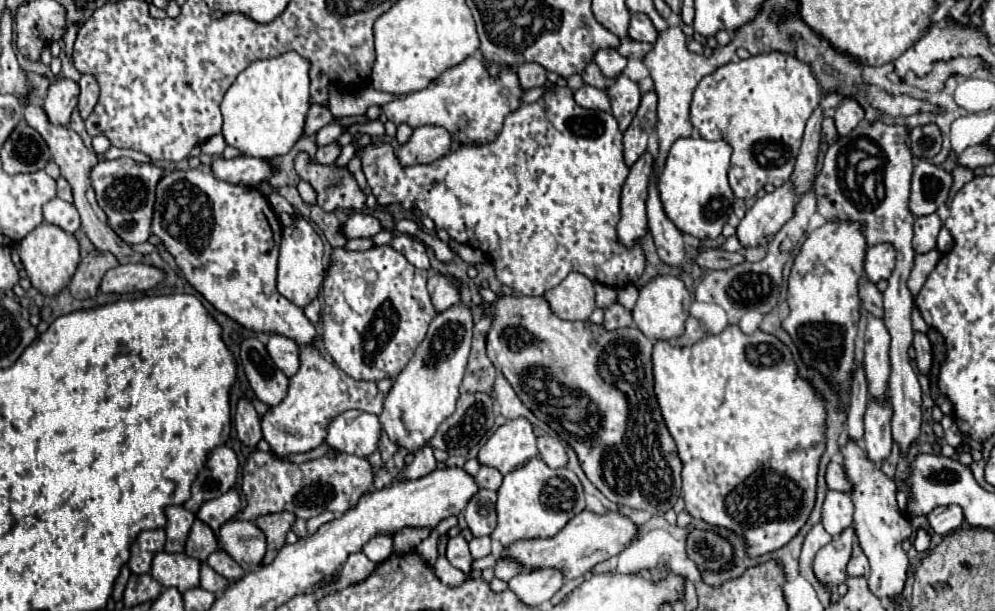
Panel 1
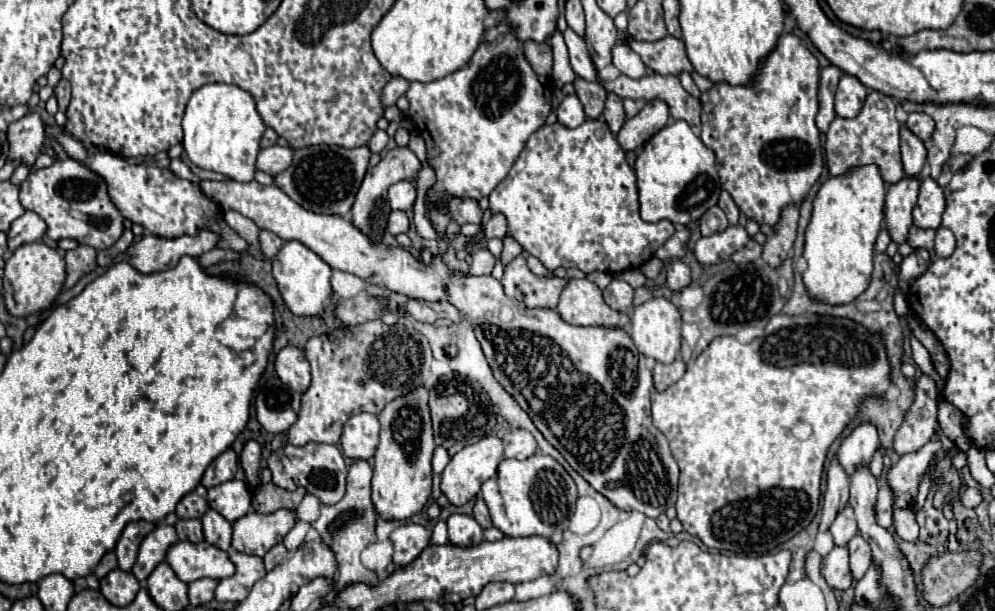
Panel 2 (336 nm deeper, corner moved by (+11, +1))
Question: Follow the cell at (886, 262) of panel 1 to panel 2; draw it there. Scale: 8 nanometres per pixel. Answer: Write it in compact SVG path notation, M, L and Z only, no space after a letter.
M902 177L892 183L886 195L886 227L890 237L898 243L898 251L902 257L912 253L912 247L906 243L908 229L912 227L912 209L918 199L918 177Z

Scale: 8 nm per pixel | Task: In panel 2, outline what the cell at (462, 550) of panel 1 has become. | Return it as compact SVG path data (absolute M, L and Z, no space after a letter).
M406 523L406 525L396 527L390 533L390 541L394 545L392 563L394 565L408 565L430 543L430 531L422 525Z

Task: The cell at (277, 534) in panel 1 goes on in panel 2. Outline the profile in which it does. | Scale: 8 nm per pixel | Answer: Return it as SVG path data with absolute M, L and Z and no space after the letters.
M264 469L260 473L260 479L262 479L262 485L258 489L254 489L254 497L252 497L252 505L260 513L272 513L272 511L278 511L282 507L296 509L306 493L306 489L302 489L302 487L298 487L294 491L286 491L286 489L276 487L272 483L268 469Z

